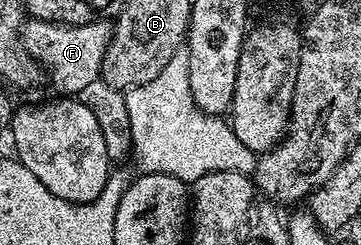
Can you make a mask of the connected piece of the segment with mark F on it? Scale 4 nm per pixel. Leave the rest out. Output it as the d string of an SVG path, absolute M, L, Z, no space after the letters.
M31 18L23 23L23 47L30 57L43 65L44 71L49 72L49 82L60 90L60 95L78 96L87 85L100 81L112 29L112 23L107 20L64 26L61 22Z

